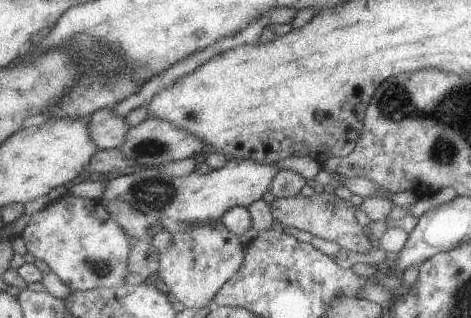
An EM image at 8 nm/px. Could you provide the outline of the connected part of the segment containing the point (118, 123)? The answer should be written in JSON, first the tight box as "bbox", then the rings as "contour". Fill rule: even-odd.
{"bbox":[90,108,132,150],"contour":[[[106,108],[90,118],[93,140],[101,150],[120,149],[129,140],[132,127],[125,117],[118,117],[114,109]]]}

